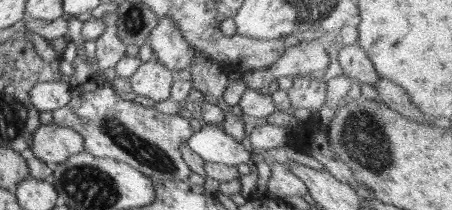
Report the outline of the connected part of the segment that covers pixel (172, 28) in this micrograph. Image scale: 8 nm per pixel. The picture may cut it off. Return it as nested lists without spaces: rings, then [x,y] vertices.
[[[170,16],[159,18],[158,25],[149,37],[149,44],[158,61],[173,73],[188,69],[195,54],[194,48],[184,39],[174,21]]]

